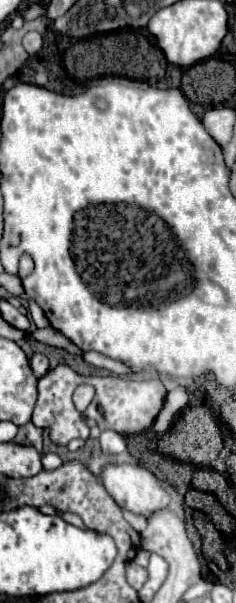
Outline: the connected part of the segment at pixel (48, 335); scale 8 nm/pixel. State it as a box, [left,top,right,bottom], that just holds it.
[34,327,82,355]

